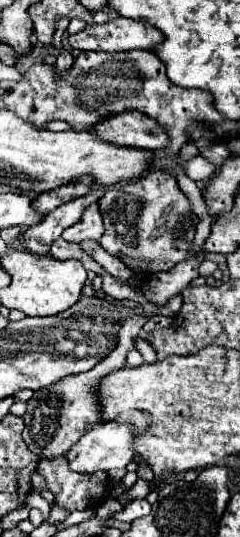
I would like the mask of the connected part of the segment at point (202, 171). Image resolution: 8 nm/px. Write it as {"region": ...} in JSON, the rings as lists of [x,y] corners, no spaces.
{"region":[[[200,155],[192,157],[190,161],[186,161],[182,169],[184,169],[184,173],[186,173],[192,181],[196,181],[196,183],[212,179],[212,175],[214,175],[214,171],[216,171],[214,165],[212,165],[208,159],[200,157]]]}

